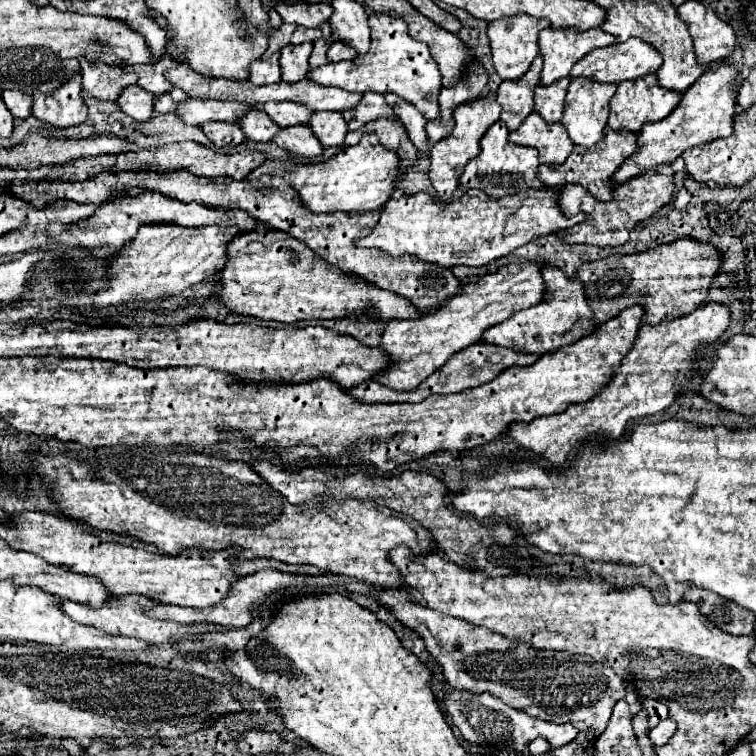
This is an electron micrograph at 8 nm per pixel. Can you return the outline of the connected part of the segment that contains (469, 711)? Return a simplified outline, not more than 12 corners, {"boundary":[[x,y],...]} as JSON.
{"boundary":[[454,689],[442,711],[470,745],[526,755],[578,729],[514,711],[500,697]]}

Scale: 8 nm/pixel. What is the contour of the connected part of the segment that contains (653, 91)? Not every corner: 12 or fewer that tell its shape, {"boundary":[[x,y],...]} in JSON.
{"boundary":[[654,73],[622,81],[608,127],[640,131],[668,117],[682,95]]}

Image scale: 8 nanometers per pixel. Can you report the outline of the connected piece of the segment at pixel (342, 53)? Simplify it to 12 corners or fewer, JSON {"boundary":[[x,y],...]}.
{"boundary":[[334,41],[328,59],[338,63],[354,59],[354,49]]}

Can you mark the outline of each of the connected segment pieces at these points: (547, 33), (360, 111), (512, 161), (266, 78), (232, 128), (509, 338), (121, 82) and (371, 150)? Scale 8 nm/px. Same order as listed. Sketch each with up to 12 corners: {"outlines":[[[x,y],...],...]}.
{"outlines":[[[542,29],[540,85],[568,77],[592,49],[616,43],[610,33]],[[364,93],[354,111],[342,113],[356,131],[380,117],[398,121],[384,95]],[[496,121],[462,187],[490,197],[542,189],[538,151],[508,141]],[[278,55],[250,63],[250,83],[280,81]],[[206,123],[202,131],[216,147],[246,139],[238,123]],[[546,265],[546,299],[482,341],[548,353],[594,333],[584,285]],[[80,61],[82,87],[116,101],[136,75],[106,63]],[[372,133],[322,163],[270,161],[312,213],[364,213],[394,193],[398,155]]]}

